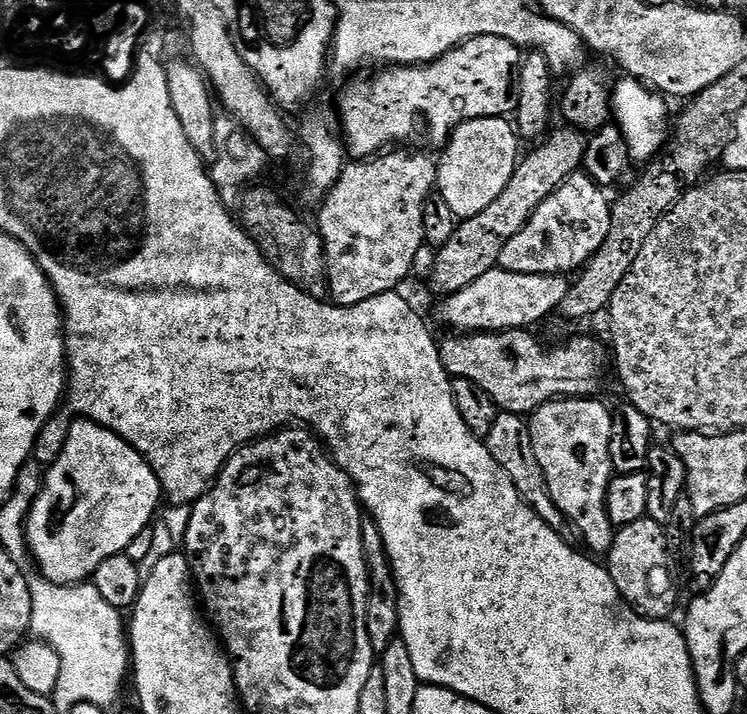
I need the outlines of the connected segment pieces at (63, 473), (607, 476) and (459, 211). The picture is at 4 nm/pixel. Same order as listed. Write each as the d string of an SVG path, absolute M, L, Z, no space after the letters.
M73 419L68 426L66 446L54 463L47 465L44 485L36 495L28 512L26 531L28 546L35 567L51 584L82 584L96 573L106 558L127 553L128 547L149 531L152 515L162 504L162 489L154 470L134 446L130 446L116 432L92 420Z
M565 396L559 400L548 400L539 410L531 413L528 420L530 442L534 442L534 458L538 458L538 466L542 466L542 474L548 483L550 498L554 498L554 506L562 510L565 521L569 525L573 524L580 531L585 544L583 547L592 554L608 553L616 537L616 529L612 527L610 514L606 510L608 483L614 475L610 462L612 414L613 409L607 408L600 398Z
M487 116L459 124L446 147L439 153L436 170L438 194L460 220L469 220L474 214L482 214L514 174L521 159L521 141L511 119L503 116Z

